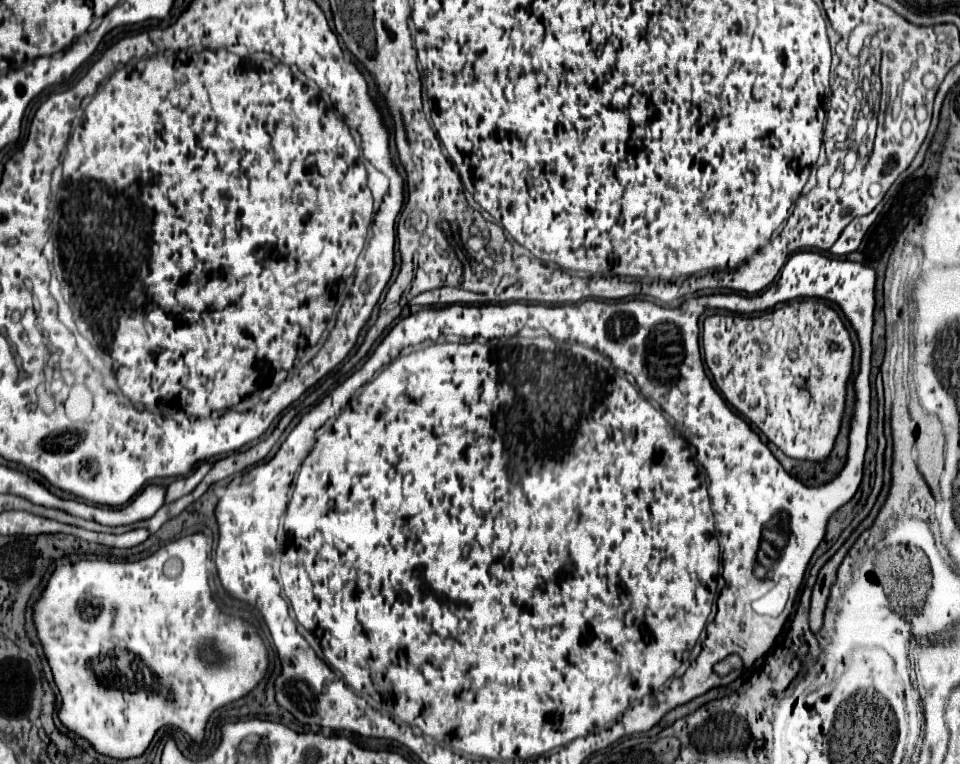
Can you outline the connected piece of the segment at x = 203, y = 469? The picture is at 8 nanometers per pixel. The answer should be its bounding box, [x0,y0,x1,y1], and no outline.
[166,462,212,504]

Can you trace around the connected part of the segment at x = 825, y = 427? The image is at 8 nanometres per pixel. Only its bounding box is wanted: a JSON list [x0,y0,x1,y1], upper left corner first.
[702,298,854,462]

